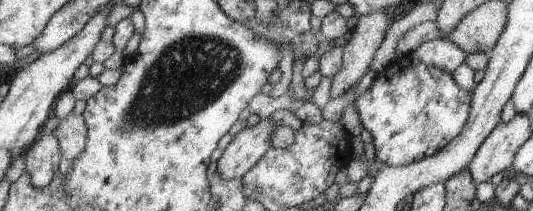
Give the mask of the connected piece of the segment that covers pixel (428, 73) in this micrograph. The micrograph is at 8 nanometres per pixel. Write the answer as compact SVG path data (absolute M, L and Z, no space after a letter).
M409 59L383 75L353 103L363 128L373 138L377 161L405 166L439 153L461 134L469 120L472 91L457 86L451 72Z

